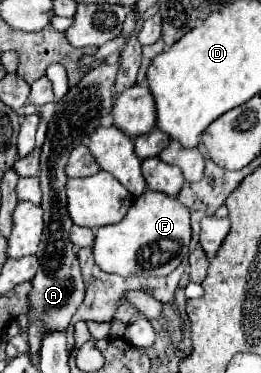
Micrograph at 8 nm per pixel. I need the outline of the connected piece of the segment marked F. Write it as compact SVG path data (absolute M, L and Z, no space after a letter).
M147 189L141 197L133 201L123 221L97 229L93 255L95 263L105 273L117 273L123 277L129 275L159 277L169 275L189 253L189 239L191 239L189 209L165 193Z

